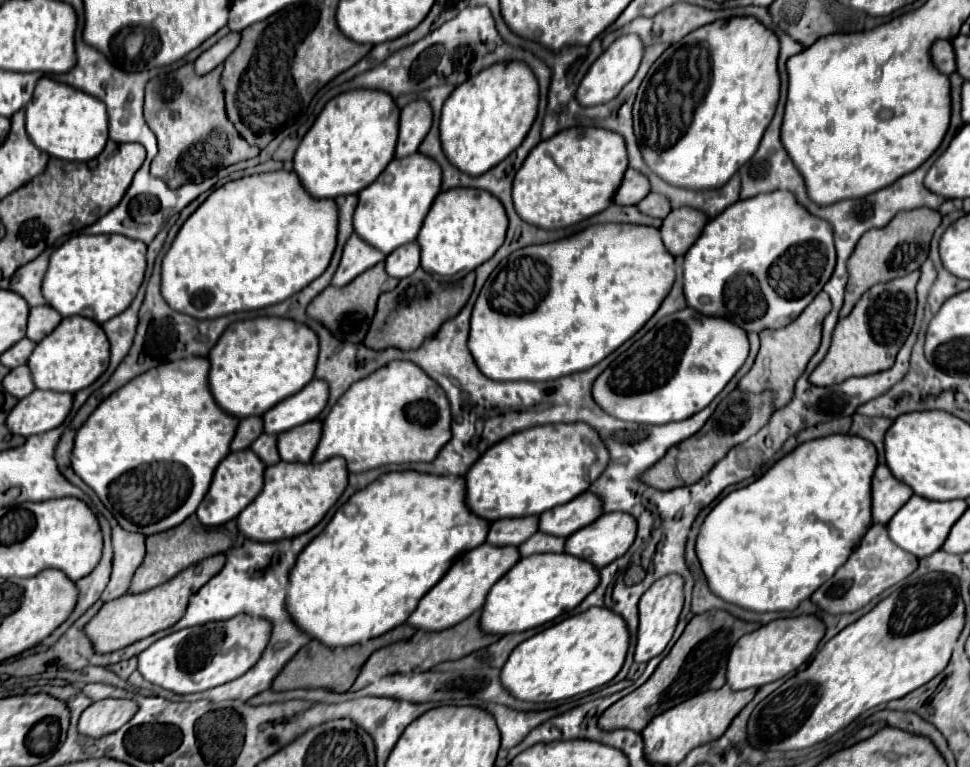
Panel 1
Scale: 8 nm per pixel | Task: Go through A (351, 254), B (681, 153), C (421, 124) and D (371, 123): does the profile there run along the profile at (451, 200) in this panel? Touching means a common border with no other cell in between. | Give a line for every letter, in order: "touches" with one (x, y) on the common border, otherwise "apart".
A: apart
B: apart
C: apart
D: apart

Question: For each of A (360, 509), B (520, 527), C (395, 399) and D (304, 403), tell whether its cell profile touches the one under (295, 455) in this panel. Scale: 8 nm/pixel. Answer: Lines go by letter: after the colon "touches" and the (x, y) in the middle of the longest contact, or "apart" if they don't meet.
A: apart
B: apart
C: touches (319, 440)
D: touches (297, 425)

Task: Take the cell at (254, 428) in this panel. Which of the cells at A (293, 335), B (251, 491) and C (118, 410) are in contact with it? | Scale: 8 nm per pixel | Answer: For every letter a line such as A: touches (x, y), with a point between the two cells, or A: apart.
A: touches (250, 415)
B: touches (240, 449)
C: touches (234, 435)

